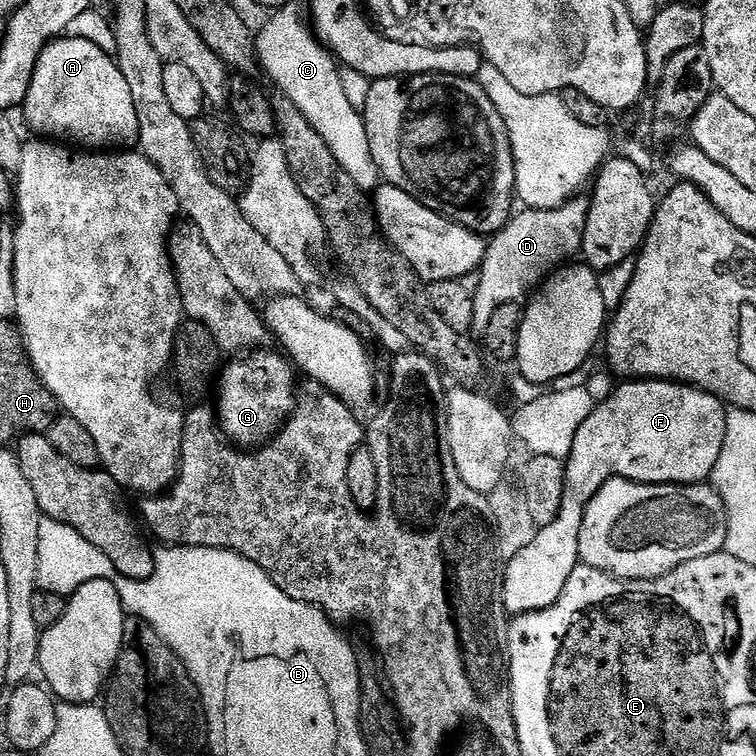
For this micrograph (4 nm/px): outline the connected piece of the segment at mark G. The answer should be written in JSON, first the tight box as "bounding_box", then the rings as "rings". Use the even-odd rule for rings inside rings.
{"bounding_box":[218,350,297,446],"rings":[[[256,350],[243,358],[233,359],[236,361],[229,368],[227,365],[218,377],[218,427],[237,446],[260,446],[271,441],[296,410],[297,373],[287,355],[268,351]]]}

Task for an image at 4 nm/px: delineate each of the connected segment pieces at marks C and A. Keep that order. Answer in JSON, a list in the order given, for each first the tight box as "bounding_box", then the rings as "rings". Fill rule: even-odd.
[{"bounding_box":[255,2,382,193],"rings":[[[286,2],[269,16],[272,17],[261,26],[260,32],[258,28],[255,33],[256,57],[260,59],[261,69],[265,73],[268,71],[269,78],[280,87],[277,89],[306,114],[306,122],[322,134],[342,170],[358,182],[364,193],[371,193],[380,187],[382,177],[380,167],[370,154],[364,118],[361,109],[350,106],[350,98],[346,98],[342,90],[340,68],[332,53],[320,43],[310,23],[309,5]]]},{"bounding_box":[22,35,140,150],"rings":[[[65,35],[44,47],[34,70],[30,94],[22,106],[23,112],[29,126],[52,142],[67,142],[88,150],[128,150],[140,143],[138,110],[129,83],[122,78],[115,59],[86,38]]]}]

